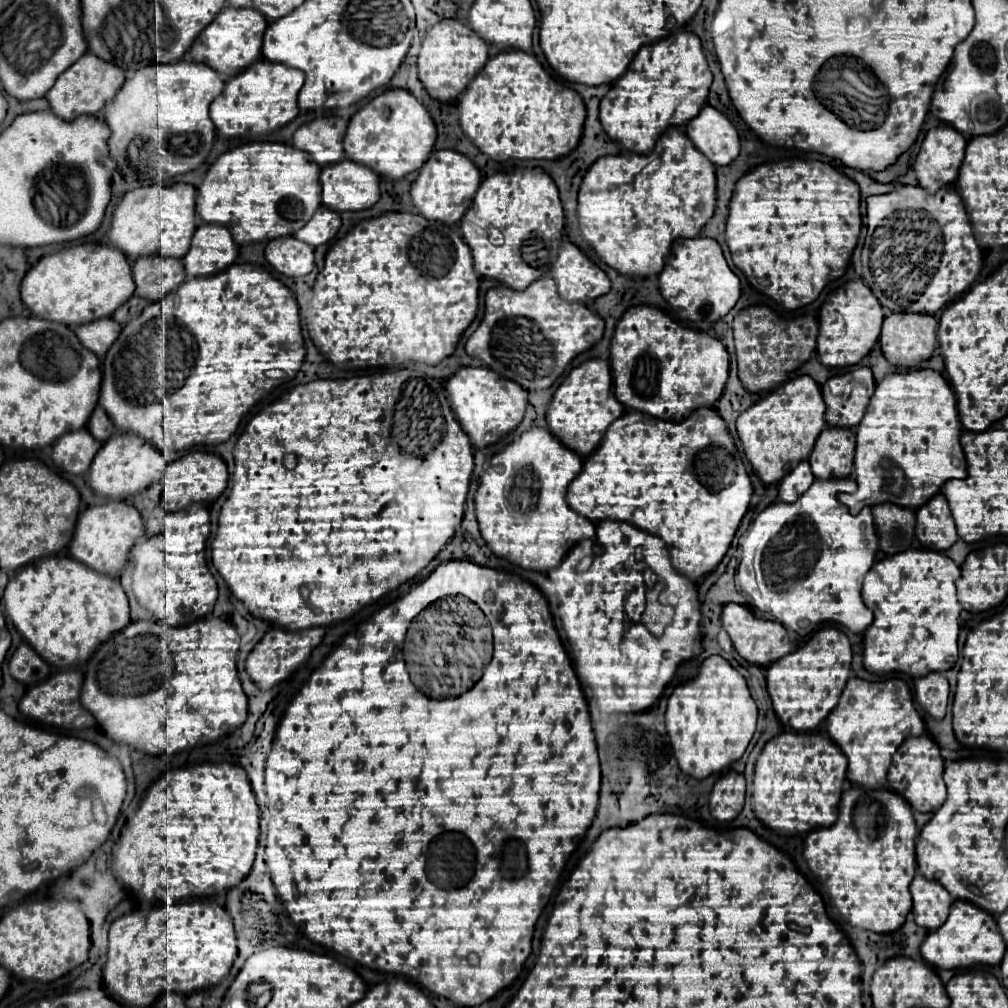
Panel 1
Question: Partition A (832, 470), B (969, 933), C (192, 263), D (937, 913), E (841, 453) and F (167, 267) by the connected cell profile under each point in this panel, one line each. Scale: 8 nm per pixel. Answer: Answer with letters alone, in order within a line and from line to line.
A E
B
C
D
F

